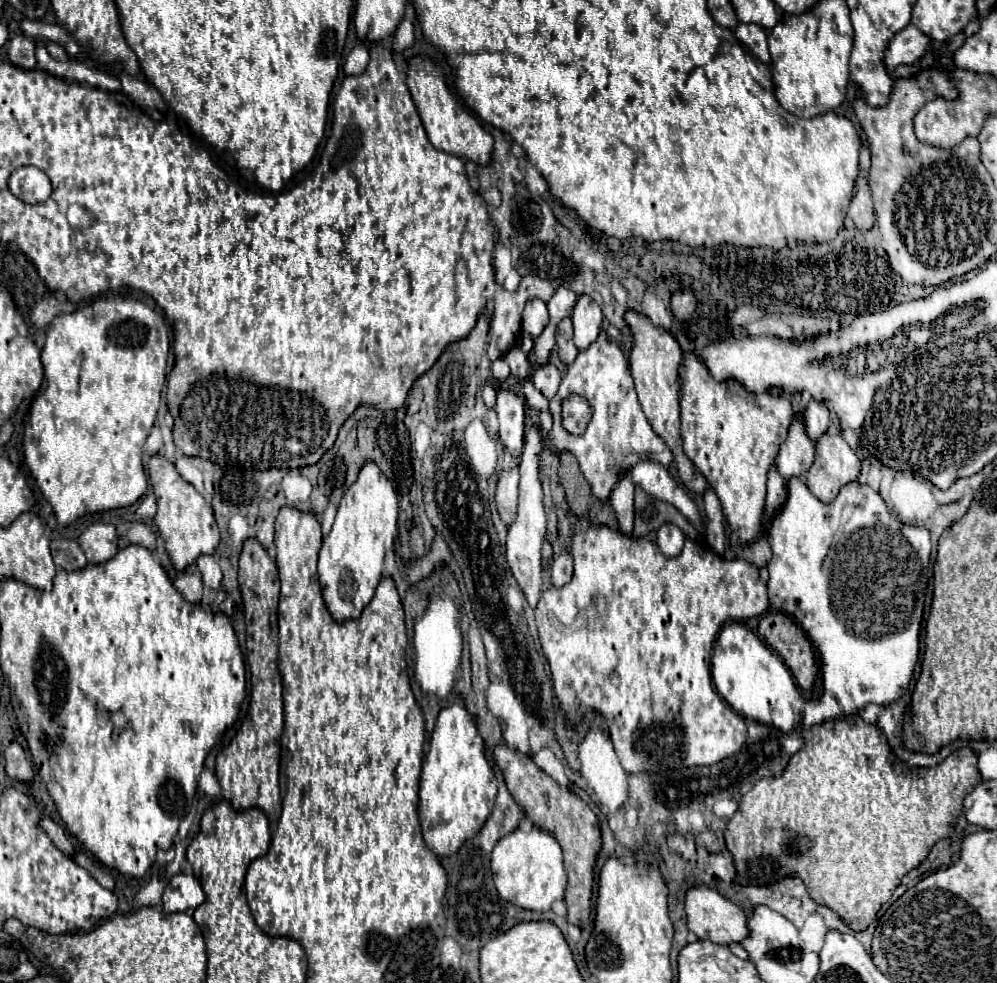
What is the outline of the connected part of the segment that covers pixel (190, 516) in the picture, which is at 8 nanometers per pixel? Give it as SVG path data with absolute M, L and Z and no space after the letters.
M154 455L148 461L148 477L156 495L156 505L158 513L154 517L154 525L160 531L160 537L164 539L166 551L172 559L172 565L176 571L184 571L188 565L196 561L198 555L208 553L212 555L220 543L220 531L214 521L214 511L210 503L204 501L204 497L190 485L186 483L172 461L164 459L162 455Z

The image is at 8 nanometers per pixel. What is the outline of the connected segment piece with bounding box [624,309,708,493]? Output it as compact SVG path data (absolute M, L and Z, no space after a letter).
M628 309L624 313L624 321L632 331L634 343L632 343L632 353L630 353L630 373L634 377L634 385L636 385L636 393L638 399L642 403L642 409L646 413L646 419L650 421L652 429L656 431L656 435L660 435L666 445L672 449L674 453L674 461L678 465L680 477L684 481L684 485L690 491L700 491L704 493L704 489L708 487L704 475L696 469L696 465L684 455L682 451L682 437L680 437L680 385L678 385L678 367L680 367L680 345L676 341L676 337L666 331L664 327L658 327L650 321L648 315L638 313L634 309Z

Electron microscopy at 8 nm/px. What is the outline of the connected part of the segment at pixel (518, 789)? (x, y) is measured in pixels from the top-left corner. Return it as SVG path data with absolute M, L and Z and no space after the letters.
M498 745L494 749L494 759L504 773L508 791L516 803L526 811L534 825L542 827L558 839L564 851L564 869L568 875L568 887L564 895L568 905L568 921L572 925L580 925L582 929L588 927L592 911L592 871L602 847L602 831L596 813L576 793L560 787L552 777L548 777L528 755L518 753L508 745Z

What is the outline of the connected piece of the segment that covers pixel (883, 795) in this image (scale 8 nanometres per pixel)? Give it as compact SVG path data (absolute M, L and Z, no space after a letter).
M858 713L852 717L840 717L840 719L830 719L822 725L816 725L812 729L806 729L802 731L802 737L804 737L804 747L790 759L790 763L786 765L784 773L780 777L762 777L742 799L740 799L740 805L738 805L738 811L732 815L732 819L728 821L728 827L726 827L726 845L730 849L730 853L734 855L734 863L736 863L736 883L740 885L766 885L766 883L774 883L778 881L780 877L792 873L792 875L798 875L812 899L816 903L822 903L822 905L828 905L832 907L846 923L852 923L852 921L858 921L858 931L864 931L874 919L876 919L876 913L880 911L882 903L886 903L894 889L900 885L900 879L914 867L918 867L930 853L932 845L940 839L946 839L950 837L950 833L954 831L956 827L956 819L962 815L962 801L964 797L980 783L980 771L978 771L978 765L976 765L976 753L970 749L970 747L962 747L962 749L956 749L954 753L950 753L942 763L938 763L935 767L919 767L919 776L912 773L897 772L894 767L895 762L900 761L892 753L884 733L878 729L878 725L872 725L872 723L866 723L862 717L858 717Z

